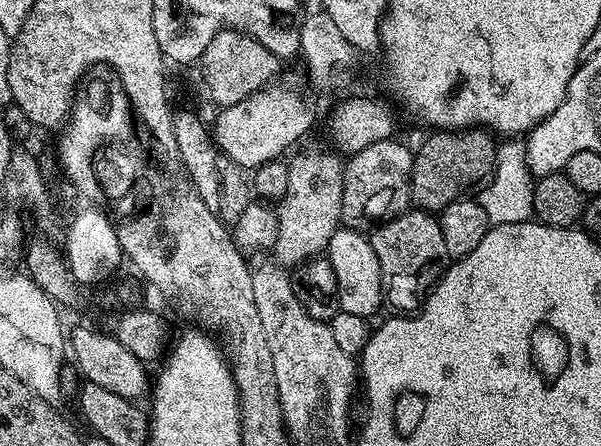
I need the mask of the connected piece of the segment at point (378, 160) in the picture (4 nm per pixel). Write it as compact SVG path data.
M391 137L360 149L345 160L342 223L350 229L366 229L403 215L411 206L410 178L414 172L414 151Z

